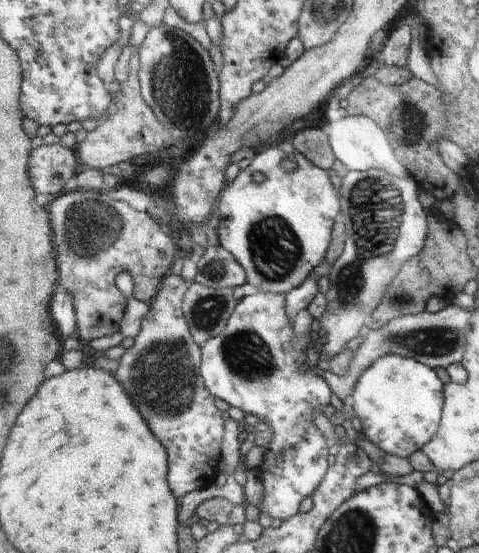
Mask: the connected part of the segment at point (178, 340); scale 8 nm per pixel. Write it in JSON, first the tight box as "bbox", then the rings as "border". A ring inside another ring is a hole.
{"bbox":[116,275,223,500],"border":[[[169,275],[161,287],[160,294],[151,303],[151,312],[145,318],[141,334],[134,345],[119,360],[116,377],[123,382],[129,396],[133,396],[137,408],[147,416],[153,432],[157,432],[159,440],[169,448],[171,456],[171,486],[177,498],[181,500],[193,490],[201,490],[210,486],[217,477],[217,466],[221,460],[221,442],[223,442],[223,418],[217,410],[217,400],[208,387],[202,372],[204,349],[193,336],[192,327],[188,323],[184,311],[184,298],[191,284],[183,276]]]}

